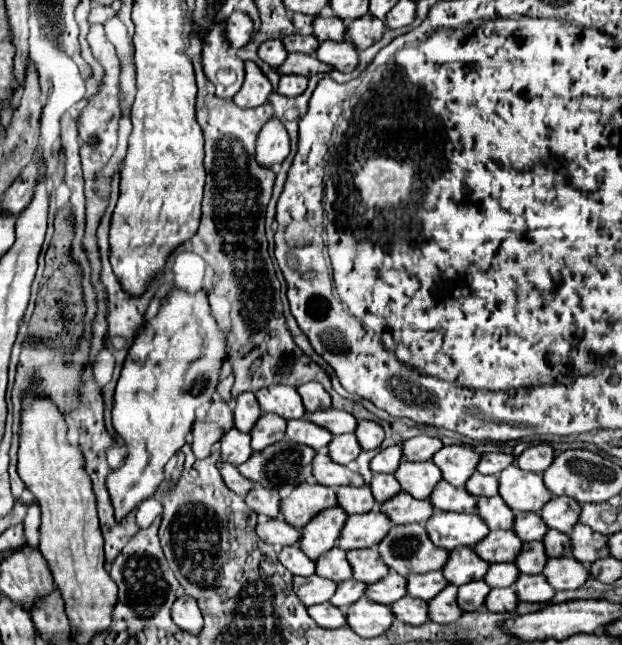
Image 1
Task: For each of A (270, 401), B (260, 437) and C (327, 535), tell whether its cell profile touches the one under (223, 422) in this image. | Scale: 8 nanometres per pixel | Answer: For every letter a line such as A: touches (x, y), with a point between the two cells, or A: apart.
A: apart
B: apart
C: apart

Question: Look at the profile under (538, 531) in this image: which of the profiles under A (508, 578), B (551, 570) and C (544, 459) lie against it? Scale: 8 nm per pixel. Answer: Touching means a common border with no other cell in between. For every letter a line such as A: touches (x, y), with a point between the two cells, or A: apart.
A: apart
B: apart
C: apart

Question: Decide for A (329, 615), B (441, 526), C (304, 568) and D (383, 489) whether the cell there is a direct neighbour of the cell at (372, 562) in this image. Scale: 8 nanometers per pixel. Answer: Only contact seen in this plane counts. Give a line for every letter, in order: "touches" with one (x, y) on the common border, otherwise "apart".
A: apart
B: apart
C: apart
D: apart

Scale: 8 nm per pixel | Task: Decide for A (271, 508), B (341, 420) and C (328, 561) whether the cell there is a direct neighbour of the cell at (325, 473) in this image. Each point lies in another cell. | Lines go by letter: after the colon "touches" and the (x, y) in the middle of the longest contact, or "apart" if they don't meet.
A: apart
B: apart
C: apart

